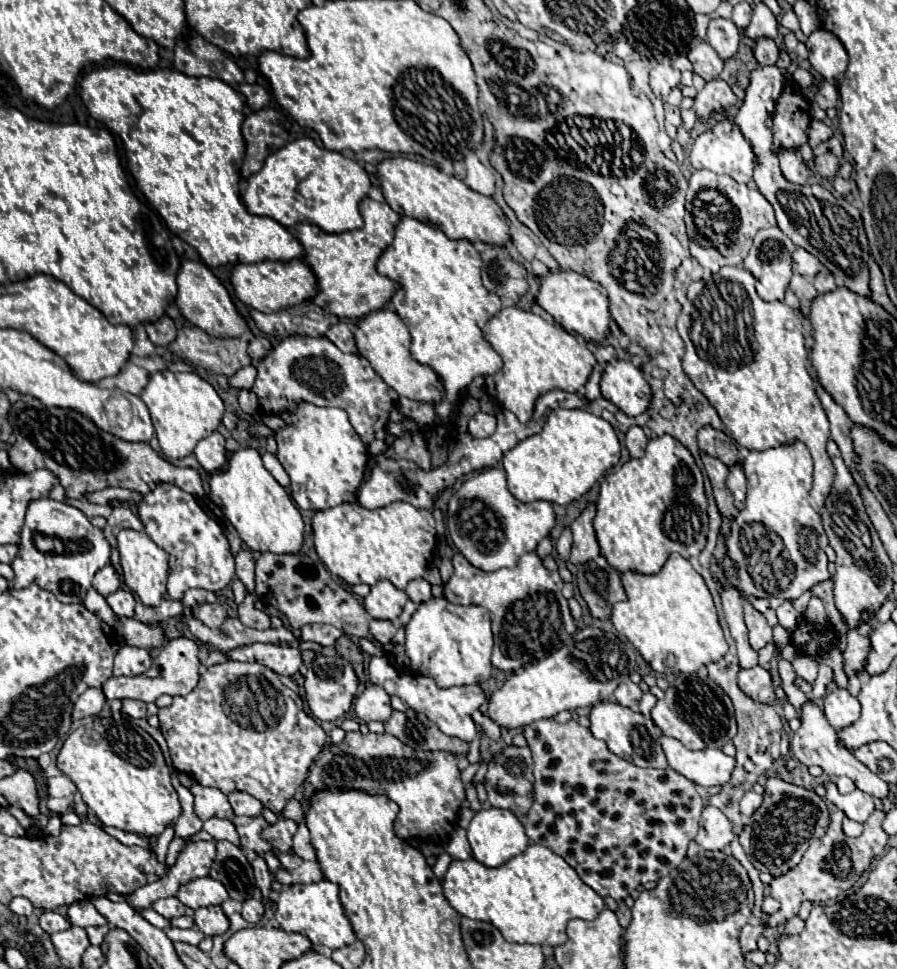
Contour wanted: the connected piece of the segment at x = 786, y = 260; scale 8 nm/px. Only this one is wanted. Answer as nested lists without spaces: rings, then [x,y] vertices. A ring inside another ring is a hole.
[[[764,228],[754,236],[754,244],[744,260],[744,268],[754,274],[756,290],[764,300],[784,300],[784,290],[792,276],[792,240],[778,228]]]

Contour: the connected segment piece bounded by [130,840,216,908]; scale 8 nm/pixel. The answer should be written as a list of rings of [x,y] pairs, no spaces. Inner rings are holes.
[[[192,840],[180,852],[176,864],[166,872],[164,878],[138,888],[130,896],[132,906],[134,908],[150,908],[150,904],[154,904],[154,900],[174,896],[174,892],[178,892],[178,888],[182,884],[186,884],[186,880],[208,876],[210,866],[214,862],[212,860],[214,856],[216,856],[216,842],[214,840],[210,840],[210,842]]]

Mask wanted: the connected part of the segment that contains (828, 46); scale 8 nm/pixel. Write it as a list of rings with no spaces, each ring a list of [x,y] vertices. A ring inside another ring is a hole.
[[[814,30],[808,40],[806,46],[810,50],[810,64],[812,68],[826,80],[836,82],[844,76],[846,66],[848,66],[848,56],[846,50],[842,48],[842,42],[826,30]]]

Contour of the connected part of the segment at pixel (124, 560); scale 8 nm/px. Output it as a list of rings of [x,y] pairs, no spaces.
[[[122,530],[118,534],[118,550],[120,550],[120,564],[124,572],[126,586],[136,592],[144,606],[160,606],[166,594],[166,578],[168,578],[168,554],[156,546],[146,532],[136,530]]]

